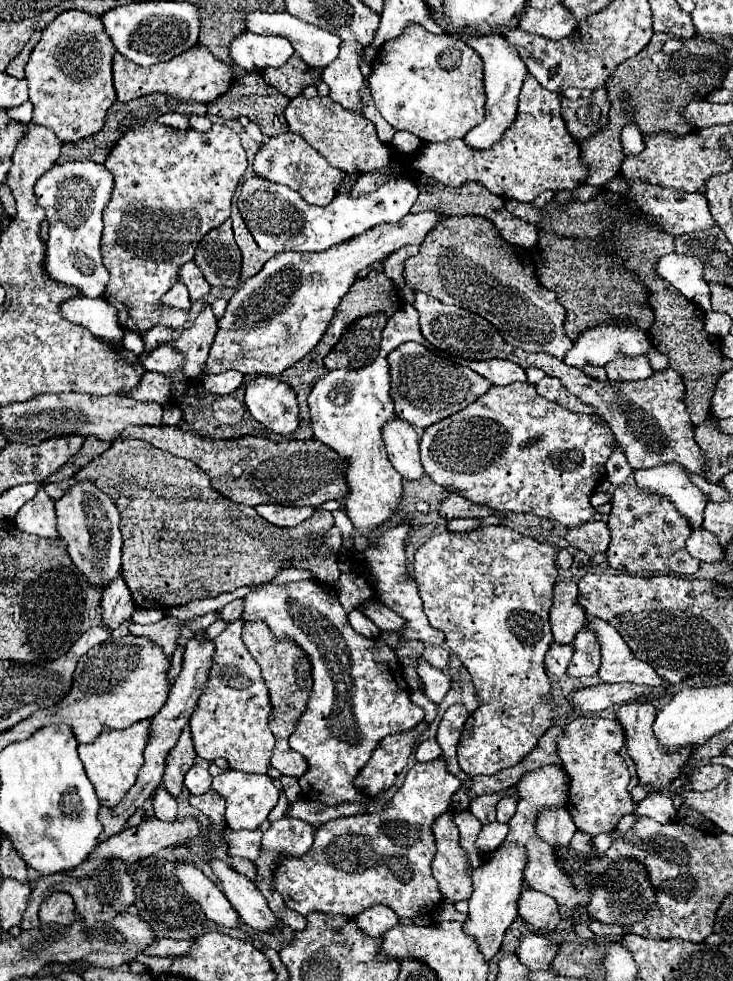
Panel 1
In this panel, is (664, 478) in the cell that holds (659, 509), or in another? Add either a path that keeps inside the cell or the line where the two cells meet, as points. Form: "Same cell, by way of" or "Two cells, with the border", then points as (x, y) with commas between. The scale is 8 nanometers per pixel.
Two cells, with the border (643, 491), (647, 492), (649, 495), (663, 496), (663, 499), (668, 499), (679, 512)

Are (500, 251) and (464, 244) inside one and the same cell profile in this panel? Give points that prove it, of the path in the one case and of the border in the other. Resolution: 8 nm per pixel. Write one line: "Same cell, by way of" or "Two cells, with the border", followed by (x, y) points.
Same cell, by way of (481, 257)

